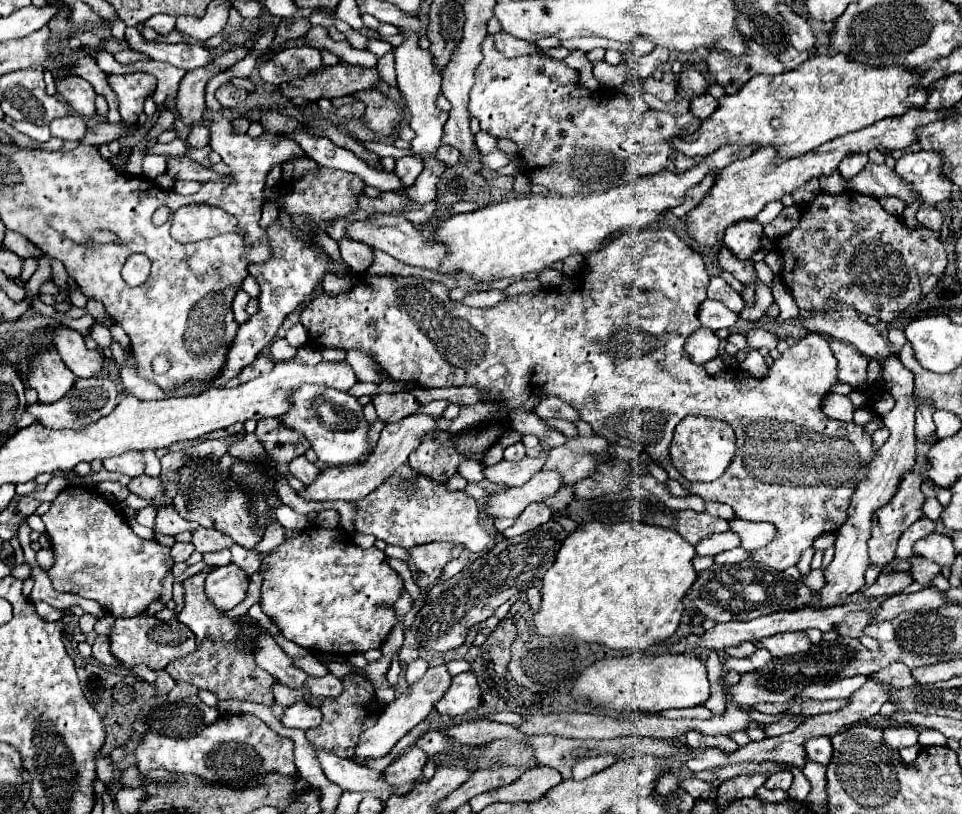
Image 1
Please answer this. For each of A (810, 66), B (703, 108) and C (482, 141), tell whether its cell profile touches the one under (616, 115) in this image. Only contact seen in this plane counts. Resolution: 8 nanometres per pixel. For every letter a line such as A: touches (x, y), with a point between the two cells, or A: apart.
A: touches (682, 134)
B: touches (695, 115)
C: touches (490, 133)

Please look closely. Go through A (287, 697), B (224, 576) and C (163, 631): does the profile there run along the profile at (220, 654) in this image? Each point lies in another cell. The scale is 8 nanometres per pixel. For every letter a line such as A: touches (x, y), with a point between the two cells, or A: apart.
A: touches (272, 690)
B: touches (206, 592)
C: touches (195, 642)

